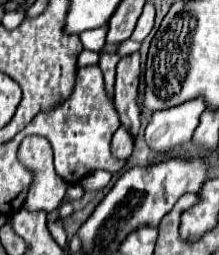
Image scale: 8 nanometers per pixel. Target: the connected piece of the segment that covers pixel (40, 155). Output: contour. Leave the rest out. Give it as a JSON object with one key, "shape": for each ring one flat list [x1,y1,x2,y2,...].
{"shape":[[27,137,19,149,19,161,35,173,35,181,27,194,27,211,51,213,57,209,65,197,67,183,55,173,49,141,43,137]]}

